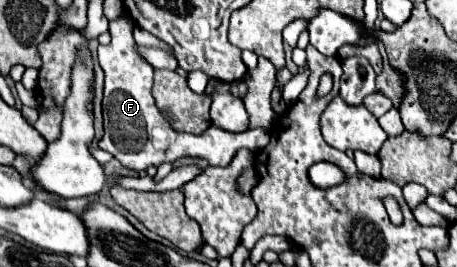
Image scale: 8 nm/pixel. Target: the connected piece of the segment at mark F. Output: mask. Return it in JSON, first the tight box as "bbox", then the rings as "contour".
{"bbox":[98,16,270,172],"contour":[[[124,16],[110,20],[110,36],[112,42],[108,46],[98,46],[98,62],[106,74],[104,84],[104,138],[100,140],[100,148],[110,152],[120,164],[130,170],[142,172],[148,166],[160,166],[164,162],[176,162],[178,158],[204,158],[210,166],[228,166],[238,148],[260,150],[270,142],[270,132],[266,128],[246,130],[242,134],[230,134],[220,130],[218,126],[210,126],[202,134],[186,134],[174,132],[168,120],[152,100],[152,84],[154,84],[154,66],[148,64],[136,50],[136,42],[132,38],[134,24]]]}

